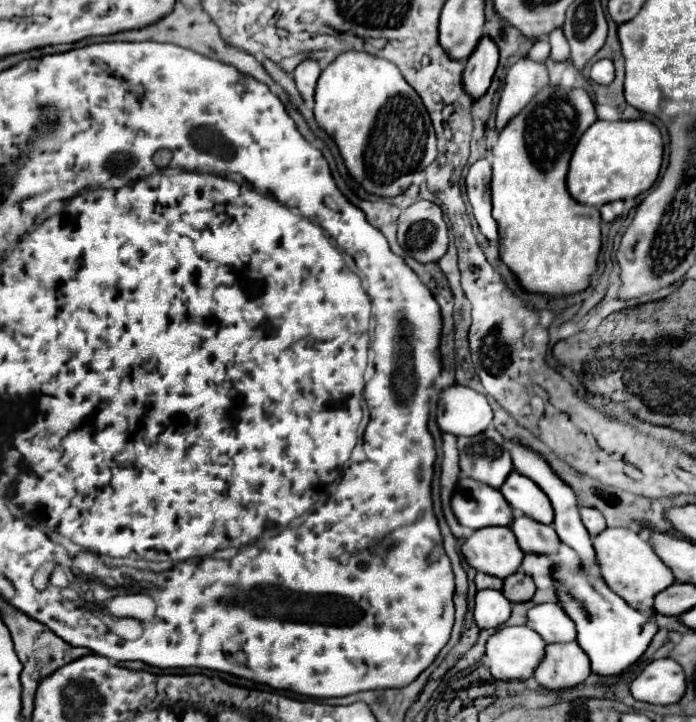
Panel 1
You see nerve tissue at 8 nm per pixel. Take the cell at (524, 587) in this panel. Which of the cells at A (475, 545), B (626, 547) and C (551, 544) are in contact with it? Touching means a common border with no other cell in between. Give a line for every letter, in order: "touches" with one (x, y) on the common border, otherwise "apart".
A: touches (511, 574)
B: apart
C: apart

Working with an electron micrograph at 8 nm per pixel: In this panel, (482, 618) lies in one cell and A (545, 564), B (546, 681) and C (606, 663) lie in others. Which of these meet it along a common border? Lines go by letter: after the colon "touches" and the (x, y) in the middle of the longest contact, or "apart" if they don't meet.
A: apart
B: apart
C: apart

